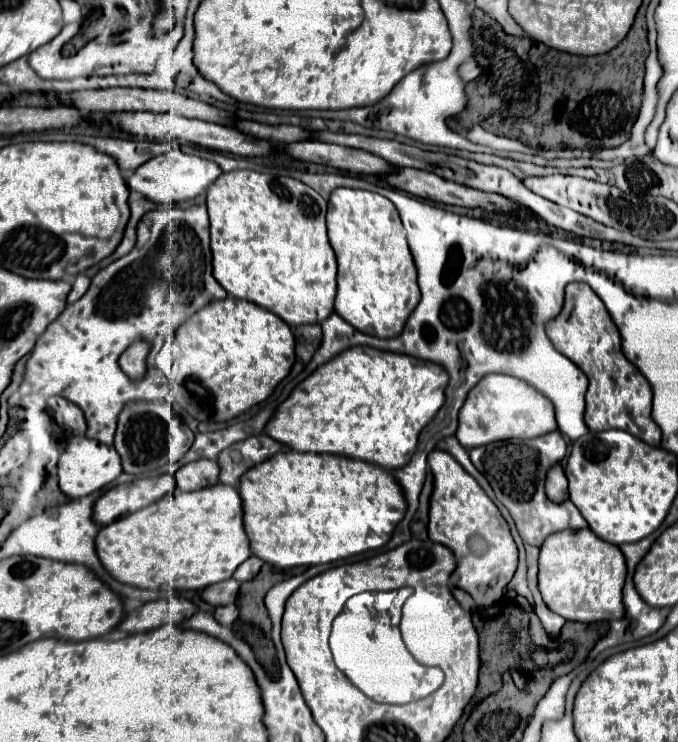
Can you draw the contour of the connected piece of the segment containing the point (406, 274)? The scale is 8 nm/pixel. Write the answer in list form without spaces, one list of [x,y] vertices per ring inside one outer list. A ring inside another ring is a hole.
[[[336,188],[328,200],[326,226],[338,262],[334,312],[364,334],[378,338],[398,336],[420,300],[420,290],[407,234],[394,204],[368,190]]]

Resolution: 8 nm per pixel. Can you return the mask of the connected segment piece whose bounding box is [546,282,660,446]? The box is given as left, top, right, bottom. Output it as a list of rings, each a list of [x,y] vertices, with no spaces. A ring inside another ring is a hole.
[[[584,282],[566,286],[562,312],[546,324],[546,334],[560,354],[566,354],[590,380],[586,392],[584,422],[592,432],[618,428],[634,434],[650,446],[660,446],[660,428],[650,416],[652,388],[640,370],[626,360],[620,348],[620,334],[604,302]]]

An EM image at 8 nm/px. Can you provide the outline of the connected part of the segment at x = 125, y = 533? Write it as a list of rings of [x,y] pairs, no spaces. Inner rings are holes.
[[[226,484],[188,494],[174,490],[174,494],[170,492],[154,504],[114,520],[100,528],[96,536],[96,554],[114,580],[142,590],[202,590],[228,580],[232,572],[252,556],[242,528],[242,500],[238,490]]]

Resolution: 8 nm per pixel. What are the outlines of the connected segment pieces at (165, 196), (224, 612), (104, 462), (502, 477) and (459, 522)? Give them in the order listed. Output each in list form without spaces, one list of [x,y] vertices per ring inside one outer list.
[[[170,150],[166,154],[160,154],[152,160],[148,160],[146,164],[138,166],[134,170],[134,174],[126,180],[126,184],[128,184],[130,190],[144,194],[152,202],[174,204],[174,202],[190,200],[190,198],[202,194],[220,174],[222,174],[222,170],[210,160],[204,160],[204,158],[198,158],[198,156],[188,156],[180,150]]]
[[[234,604],[216,608],[216,610],[214,610],[214,618],[218,620],[218,624],[222,624],[222,626],[230,626],[230,624],[238,618],[238,608],[236,608]]]
[[[72,436],[68,440],[68,446],[64,448],[60,460],[58,460],[58,484],[60,490],[70,498],[80,498],[86,494],[92,494],[106,486],[108,482],[116,480],[122,474],[120,456],[114,446],[106,446],[102,442],[96,442],[86,436]]]
[[[548,432],[530,440],[502,440],[486,446],[476,446],[470,450],[470,460],[480,474],[490,482],[496,498],[508,508],[510,516],[516,522],[520,538],[526,544],[540,546],[550,534],[566,528],[584,528],[588,526],[578,508],[570,502],[552,502],[544,492],[544,478],[548,468],[554,462],[560,462],[566,456],[566,442],[560,432]]]
[[[432,450],[428,454],[428,464],[434,476],[428,512],[430,540],[448,546],[456,556],[456,568],[450,576],[450,584],[466,590],[478,606],[488,608],[502,598],[518,564],[518,550],[508,524],[478,482],[448,452]]]

